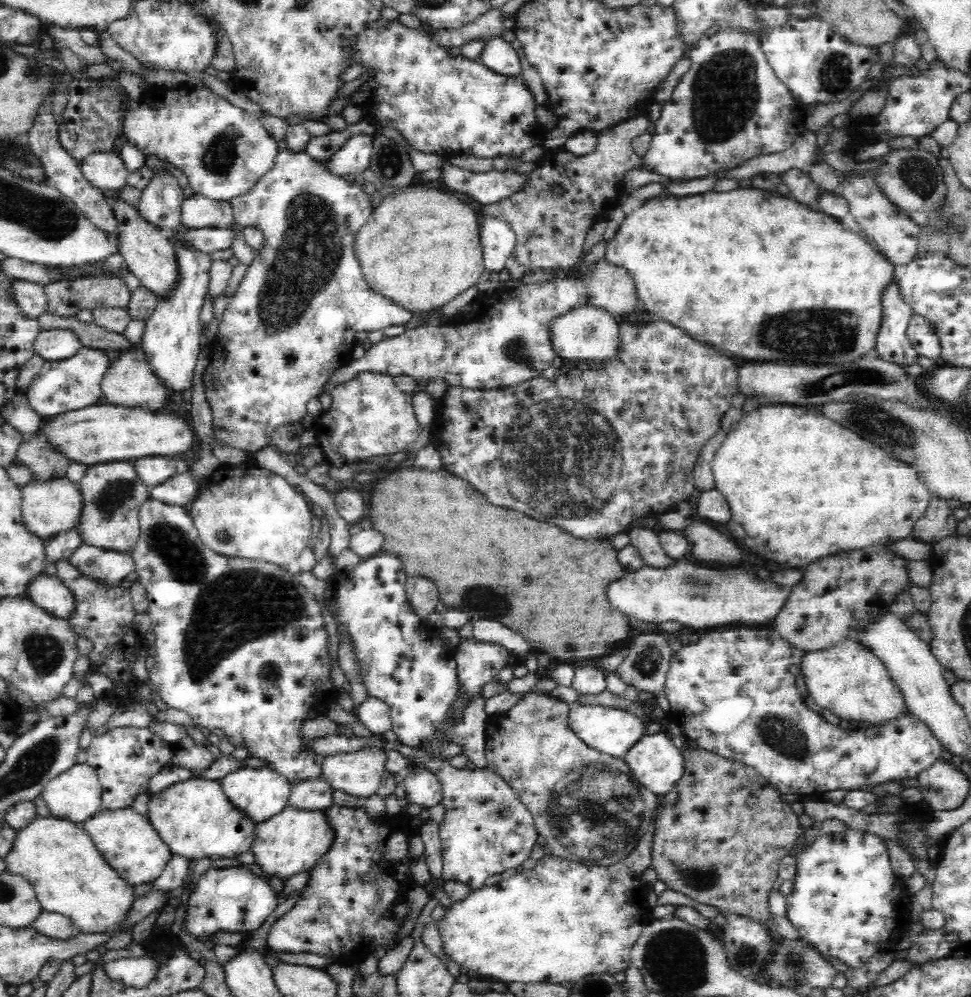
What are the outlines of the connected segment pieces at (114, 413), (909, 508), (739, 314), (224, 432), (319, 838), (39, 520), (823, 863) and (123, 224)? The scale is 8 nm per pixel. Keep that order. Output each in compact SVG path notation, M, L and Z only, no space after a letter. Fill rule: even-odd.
M112 404L87 406L80 410L71 410L71 412L50 417L35 436L46 439L56 451L66 455L69 461L80 462L87 467L96 463L132 461L144 457L182 454L192 446L192 434L190 434L188 424L182 418L172 416L168 410L152 412L146 407L123 407Z
M792 405L762 406L758 410L755 409L754 412L744 413L744 418L731 429L732 432L727 433L722 446L716 451L711 462L711 469L715 476L715 489L720 491L728 501L731 520L742 524L746 534L752 538L754 552L758 552L758 555L768 560L783 564L786 568L803 569L819 558L840 551L890 546L897 540L905 539L913 531L914 523L925 513L932 497L927 486L919 479L919 474L909 464L892 458L879 446L876 446L876 443L860 437L850 429L842 428L836 422L830 422L828 418L820 416L816 410L794 408Z
M756 187L752 188L738 188L738 190L732 190L732 192L718 192L714 194L714 190L706 192L706 194L698 194L698 196L668 196L666 194L661 194L655 196L653 198L649 198L647 201L640 206L640 208L636 208L632 212L632 214L627 214L622 223L620 224L618 230L616 231L613 239L608 242L607 250L605 253L604 261L612 264L612 266L622 266L633 279L636 290L637 297L639 302L643 305L644 308L652 319L664 319L664 322L672 323L672 326L680 327L680 329L684 330L684 333L688 333L690 337L693 339L698 339L698 341L702 341L706 343L706 345L710 345L714 347L714 349L718 349L720 351L724 351L729 354L729 356L734 356L738 358L746 358L746 360L766 360L766 362L774 361L774 362L788 362L790 366L800 366L800 364L806 364L806 366L826 366L826 364L832 364L832 362L852 362L852 360L856 360L860 358L860 356L864 356L866 353L870 353L875 348L876 336L878 330L880 328L880 318L882 318L882 294L884 288L888 286L890 282L892 282L893 278L898 274L897 269L892 262L888 261L888 258L884 254L882 254L879 250L876 249L875 245L868 240L868 238L860 231L850 231L846 230L842 226L842 224L836 220L834 217L826 216L826 214L820 214L820 211L814 212L814 210L808 210L808 207L795 202L794 199L791 199L789 196L786 198L782 198L782 195L778 194L778 198L776 196L770 196L770 194L778 194L773 193L770 190L760 189Z
M280 146L279 154L276 156L272 169L264 174L246 194L236 196L229 201L231 204L233 220L241 224L243 228L254 227L260 229L263 234L263 246L256 252L253 261L249 264L248 274L237 287L237 290L229 298L227 309L219 323L218 334L212 341L210 362L202 374L202 384L206 401L212 410L212 436L210 446L220 446L228 448L239 448L250 453L256 453L260 449L271 445L271 436L280 426L292 422L299 423L307 414L306 402L314 398L320 392L320 388L326 384L328 378L332 376L340 367L348 366L352 362L351 354L356 343L354 336L356 332L372 332L372 330L383 330L388 326L405 325L411 318L412 313L400 305L394 305L388 297L372 292L363 278L363 272L358 265L355 254L356 232L373 214L370 207L370 195L362 191L356 183L351 184L339 178L339 176L329 174L327 168L320 164L320 161L313 160L304 152L294 152Z
M286 805L284 810L255 826L250 851L254 855L254 864L257 864L263 872L263 878L269 879L274 876L284 882L295 874L310 870L326 854L326 850L330 849L332 840L334 840L334 829L328 825L323 811L307 811Z
M48 479L46 482L32 481L21 487L21 518L24 527L46 541L59 532L72 530L78 524L82 510L82 497L77 483L70 479Z
M850 828L846 832L833 834L832 836L820 832L816 841L808 846L805 852L799 853L795 859L797 860L797 871L793 878L794 887L792 894L786 897L787 918L808 943L816 947L820 953L822 952L822 954L834 956L834 958L838 958L840 962L844 962L848 969L854 970L862 968L862 966L870 962L873 956L880 953L891 952L895 949L896 943L906 934L907 928L910 926L909 912L912 894L904 886L904 881L894 875L890 860L888 859L888 852L884 847L884 842L878 835L854 828Z
M121 198L111 201L111 206L119 224L119 254L124 259L126 268L140 281L142 287L150 289L156 295L157 301L168 298L180 280L177 254L172 243L158 227L141 218L136 207L129 206Z

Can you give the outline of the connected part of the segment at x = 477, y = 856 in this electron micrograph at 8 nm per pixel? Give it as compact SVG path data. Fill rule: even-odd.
M387 741L386 750L396 750L410 763L428 767L440 781L443 788L441 804L445 808L445 818L439 826L439 837L443 848L444 881L463 882L473 890L484 886L484 881L493 874L502 874L507 869L520 866L530 856L532 846L536 843L536 827L530 811L516 797L512 787L494 773L492 769L458 770L447 762L439 762L425 752L418 752L402 743ZM510 833L522 837L521 848L517 852L506 854L502 841Z

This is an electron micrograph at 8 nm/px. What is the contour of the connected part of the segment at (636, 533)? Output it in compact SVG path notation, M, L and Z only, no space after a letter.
M636 527L628 530L628 536L632 546L641 553L642 564L649 567L668 567L675 563L674 558L670 558L662 549L658 540L658 535L654 531Z

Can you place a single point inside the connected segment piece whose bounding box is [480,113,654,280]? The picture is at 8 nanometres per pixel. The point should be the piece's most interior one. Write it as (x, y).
(550, 230)

